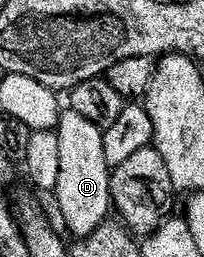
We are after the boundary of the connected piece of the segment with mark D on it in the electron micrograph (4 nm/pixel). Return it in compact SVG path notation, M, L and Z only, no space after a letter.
M71 108L61 113L60 125L55 131L58 136L58 184L54 197L64 221L63 229L68 229L73 239L88 238L109 219L113 209L112 170L106 164L104 131Z

